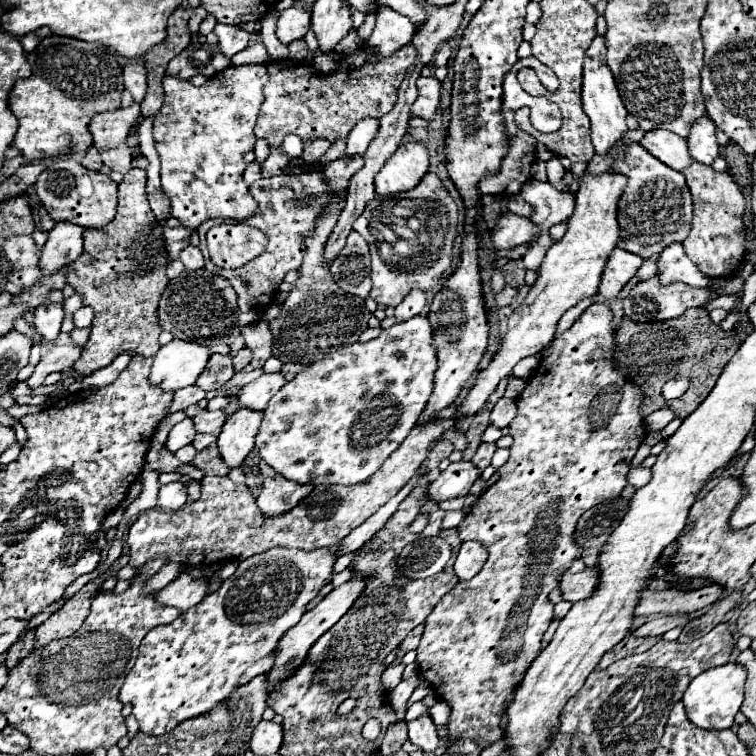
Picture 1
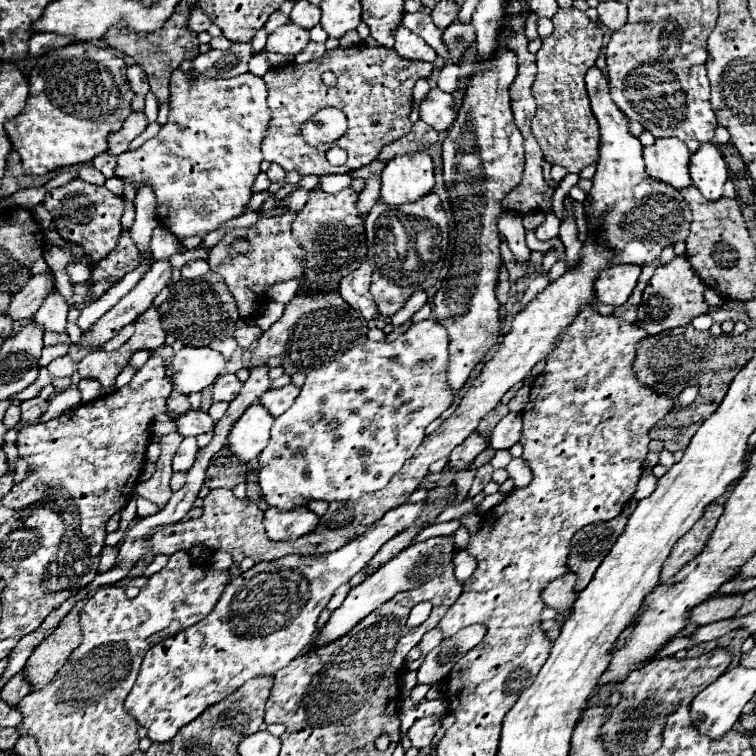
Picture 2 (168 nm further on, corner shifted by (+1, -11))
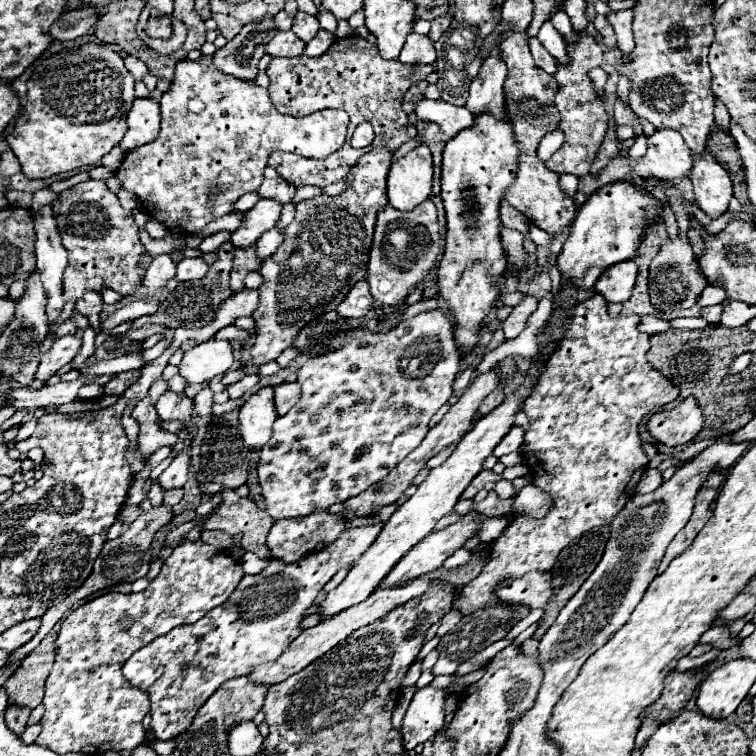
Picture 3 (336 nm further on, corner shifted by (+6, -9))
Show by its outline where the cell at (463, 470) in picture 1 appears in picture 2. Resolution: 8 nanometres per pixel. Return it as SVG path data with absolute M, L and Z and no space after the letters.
M425 500L419 504L401 504L329 556L291 554L281 558L277 566L273 562L261 562L233 578L217 608L205 620L155 644L145 654L125 708L149 730L153 742L169 742L181 726L195 720L247 680L263 674L273 676L307 652L317 632L317 618L327 608L333 592L363 570L373 554L397 536L397 532L413 524L413 518L423 510Z

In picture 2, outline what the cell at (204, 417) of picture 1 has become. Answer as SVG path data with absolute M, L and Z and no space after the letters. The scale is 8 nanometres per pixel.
M191 408L185 414L175 418L175 426L181 436L199 436L199 434L211 430L215 426L215 422L201 408Z

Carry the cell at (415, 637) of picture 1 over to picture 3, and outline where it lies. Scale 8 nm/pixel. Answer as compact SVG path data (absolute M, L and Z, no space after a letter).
M454 606L454 610L450 610L450 612L440 620L440 626L438 626L438 630L436 630L436 638L442 638L454 624L458 624L460 618L462 618L462 614L458 614L458 612L456 612L456 606Z

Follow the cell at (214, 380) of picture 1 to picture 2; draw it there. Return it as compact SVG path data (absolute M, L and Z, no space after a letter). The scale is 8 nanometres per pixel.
M235 374L219 376L219 378L215 380L213 388L211 388L211 396L213 396L213 400L215 400L215 402L217 402L217 400L231 402L231 400L239 394L241 386L243 386L243 384L237 380L237 376L235 376Z

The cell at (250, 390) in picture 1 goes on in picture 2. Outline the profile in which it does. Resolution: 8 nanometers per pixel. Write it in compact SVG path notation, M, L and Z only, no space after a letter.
M287 384L285 388L279 388L279 390L267 390L259 398L259 402L277 418L285 410L291 408L291 404L297 400L297 396L299 396L299 388L295 384Z

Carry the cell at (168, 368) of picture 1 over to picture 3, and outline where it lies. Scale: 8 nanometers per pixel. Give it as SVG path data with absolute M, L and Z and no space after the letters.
M208 340L192 350L184 352L180 362L180 376L188 384L212 380L218 374L224 374L232 366L232 344L226 340Z

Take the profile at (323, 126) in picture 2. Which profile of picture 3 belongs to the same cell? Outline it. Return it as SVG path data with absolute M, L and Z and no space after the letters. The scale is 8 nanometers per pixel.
M200 56L198 60L180 60L176 64L176 72L174 72L174 80L170 84L170 88L162 94L162 100L160 100L160 108L162 108L162 128L160 128L160 134L156 140L144 144L144 146L136 146L132 148L130 152L126 152L120 168L116 170L116 178L120 180L122 188L126 188L128 192L132 192L140 202L142 206L146 208L146 212L162 222L172 234L194 234L194 232L200 232L202 228L206 228L212 220L232 212L236 200L246 194L246 192L252 192L252 190L258 190L262 180L264 180L264 168L266 168L266 160L268 156L274 152L274 150L286 150L286 152L294 152L294 154L300 154L300 156L308 156L308 158L326 158L328 154L336 152L342 144L344 144L344 138L346 138L346 130L348 130L348 114L342 112L342 110L318 110L318 112L312 112L308 116L302 116L302 118L294 118L294 116L284 116L280 114L270 98L268 98L268 92L266 88L258 86L256 82L240 82L238 78L232 78L216 68L212 68L210 64L210 58L208 56Z

